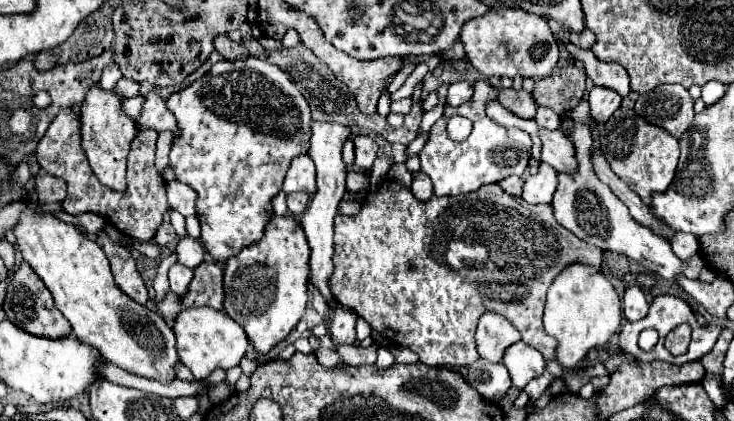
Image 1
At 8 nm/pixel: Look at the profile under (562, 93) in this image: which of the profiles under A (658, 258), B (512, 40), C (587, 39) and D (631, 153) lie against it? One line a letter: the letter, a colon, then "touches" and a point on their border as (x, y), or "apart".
A: touches (576, 106)
B: touches (548, 75)
C: apart
D: apart

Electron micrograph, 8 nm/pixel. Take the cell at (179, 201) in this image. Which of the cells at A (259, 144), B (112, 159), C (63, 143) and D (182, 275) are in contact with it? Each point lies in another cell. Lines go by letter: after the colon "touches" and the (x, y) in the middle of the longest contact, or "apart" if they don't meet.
A: touches (192, 189)
B: apart
C: touches (167, 194)
D: apart

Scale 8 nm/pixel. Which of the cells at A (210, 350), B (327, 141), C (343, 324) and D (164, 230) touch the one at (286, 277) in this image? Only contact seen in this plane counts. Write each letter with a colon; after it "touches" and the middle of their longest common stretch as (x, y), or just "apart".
A: touches (237, 323)
B: touches (309, 248)
C: apart
D: apart

